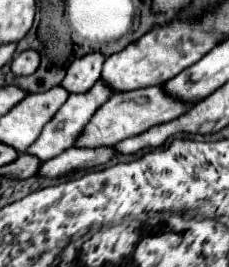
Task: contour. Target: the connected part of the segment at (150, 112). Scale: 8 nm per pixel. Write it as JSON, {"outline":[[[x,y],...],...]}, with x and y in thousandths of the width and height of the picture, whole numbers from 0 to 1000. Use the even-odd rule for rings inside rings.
{"outline":[[[664,322],[638,337],[585,337],[559,352],[489,352],[419,412],[410,442],[393,442],[393,464],[376,464],[376,487],[358,487],[358,517],[341,517],[341,532],[323,547],[507,547],[524,524],[568,517],[568,509],[603,509],[603,502],[655,487],[664,472],[742,457],[830,404],[838,397],[734,360],[707,337],[707,322]]]}

